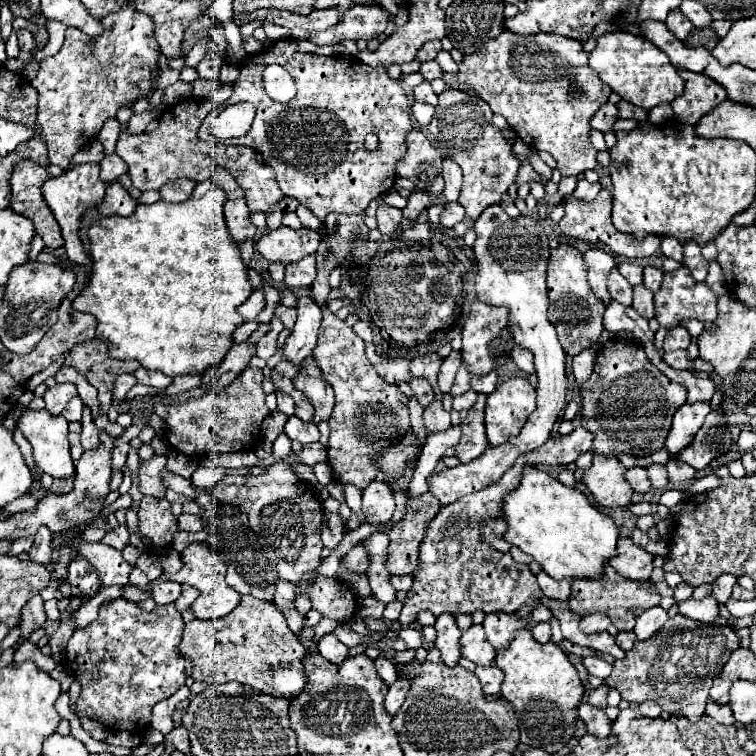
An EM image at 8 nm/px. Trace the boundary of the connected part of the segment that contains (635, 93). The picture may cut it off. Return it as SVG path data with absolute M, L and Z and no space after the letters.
M627 31L597 37L595 49L589 53L589 65L599 73L599 79L609 85L613 93L621 95L623 101L647 111L661 103L671 103L683 93L685 83L667 55L645 37L637 37Z

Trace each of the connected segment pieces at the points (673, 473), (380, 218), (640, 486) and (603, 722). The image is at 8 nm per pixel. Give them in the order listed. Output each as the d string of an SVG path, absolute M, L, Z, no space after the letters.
M671 459L667 461L667 473L669 473L669 481L671 483L681 483L681 481L689 481L695 477L695 469L689 467L687 463L679 461L679 459Z
M381 203L377 209L377 229L383 235L391 235L399 223L401 223L401 209Z
M633 467L633 469L627 469L627 481L629 481L629 485L633 487L633 491L637 491L637 493L641 493L641 495L645 495L645 493L649 493L653 487L651 487L651 483L649 483L649 475L647 475L647 471L643 469L643 467Z
M591 703L579 705L579 717L587 723L587 731L595 737L607 737L611 733L611 719L605 715L603 709L593 707Z

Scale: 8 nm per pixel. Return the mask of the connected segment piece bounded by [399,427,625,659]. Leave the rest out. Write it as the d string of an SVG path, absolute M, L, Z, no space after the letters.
M577 427L569 435L557 433L556 436L550 438L550 442L519 457L515 465L505 472L499 481L443 507L437 513L437 517L429 523L427 537L421 545L421 571L417 571L413 575L413 589L407 593L407 603L403 607L399 623L405 627L415 623L417 615L421 611L431 611L435 617L439 617L443 613L449 613L455 617L459 613L471 615L475 611L513 613L519 607L523 607L523 603L525 605L547 605L553 611L553 615L559 619L565 639L569 639L577 645L585 645L585 647L593 647L597 651L609 653L615 659L621 659L625 655L625 651L617 647L617 643L615 643L613 635L609 635L609 631L591 633L591 635L583 633L579 629L581 617L577 613L573 613L565 601L547 599L543 595L543 591L539 589L537 577L531 573L528 565L515 563L511 556L508 556L508 563L504 563L502 560L497 563L497 551L491 548L491 545L487 545L481 537L483 521L503 517L503 499L505 499L507 491L513 491L519 486L525 466L569 465L581 453L587 453L591 449L591 443L593 443L591 433L585 431L583 427Z

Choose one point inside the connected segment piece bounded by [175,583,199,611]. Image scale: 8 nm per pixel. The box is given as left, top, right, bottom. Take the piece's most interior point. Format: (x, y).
(189, 594)

